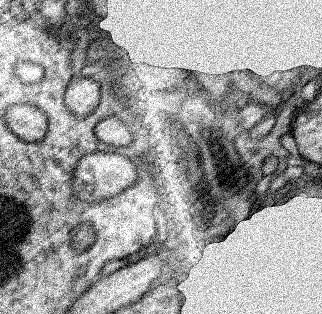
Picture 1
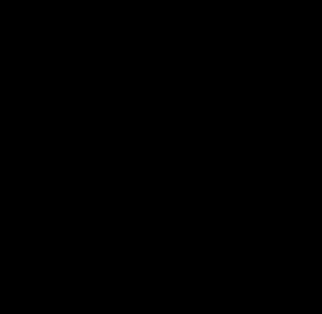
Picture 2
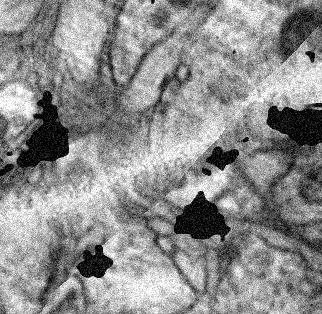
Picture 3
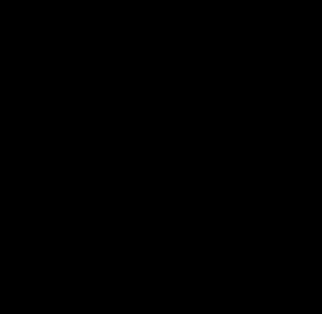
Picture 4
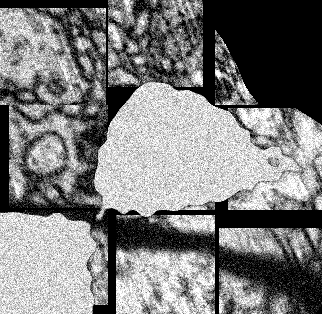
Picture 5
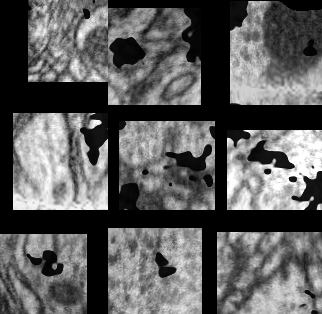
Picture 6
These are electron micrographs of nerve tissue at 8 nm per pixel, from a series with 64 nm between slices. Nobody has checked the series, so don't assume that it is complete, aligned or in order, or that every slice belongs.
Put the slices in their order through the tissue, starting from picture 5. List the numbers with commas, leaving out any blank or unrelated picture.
5, 6, 3, 1

